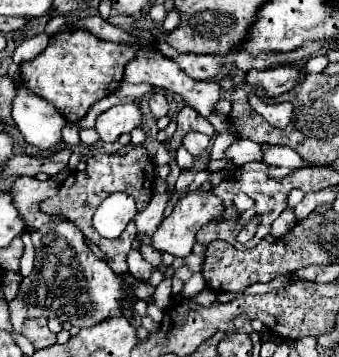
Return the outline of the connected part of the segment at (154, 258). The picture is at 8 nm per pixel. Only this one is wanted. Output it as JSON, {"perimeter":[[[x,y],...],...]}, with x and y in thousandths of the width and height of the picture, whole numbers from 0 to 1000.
{"perimeter":[[[419,683],[413,689],[413,711],[425,717],[425,728],[437,728],[442,739],[454,739],[460,751],[478,739],[478,717],[448,695],[448,689],[431,689],[431,683]]]}

